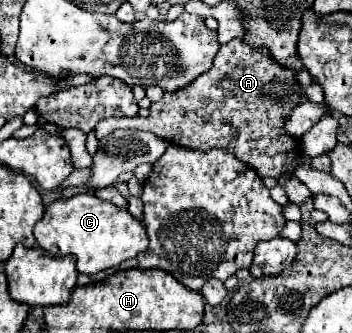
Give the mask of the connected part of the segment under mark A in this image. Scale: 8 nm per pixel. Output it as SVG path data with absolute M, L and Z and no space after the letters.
M234 38L220 46L210 70L178 92L164 92L162 100L150 106L150 116L106 118L94 130L96 138L106 138L118 128L134 128L192 150L228 148L238 160L250 164L260 178L278 178L294 170L294 162L302 152L298 140L282 130L286 116L300 102L300 96L302 88L292 70L278 66L270 60L268 52L256 52L244 40Z

